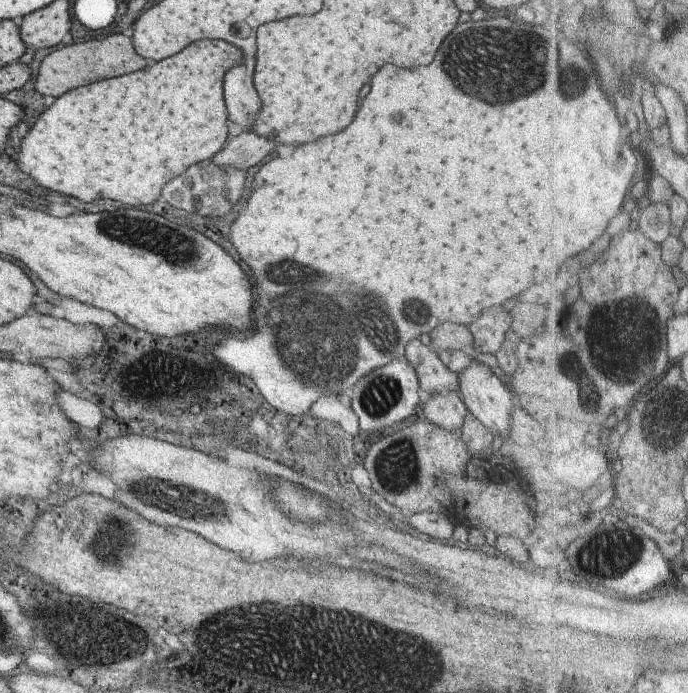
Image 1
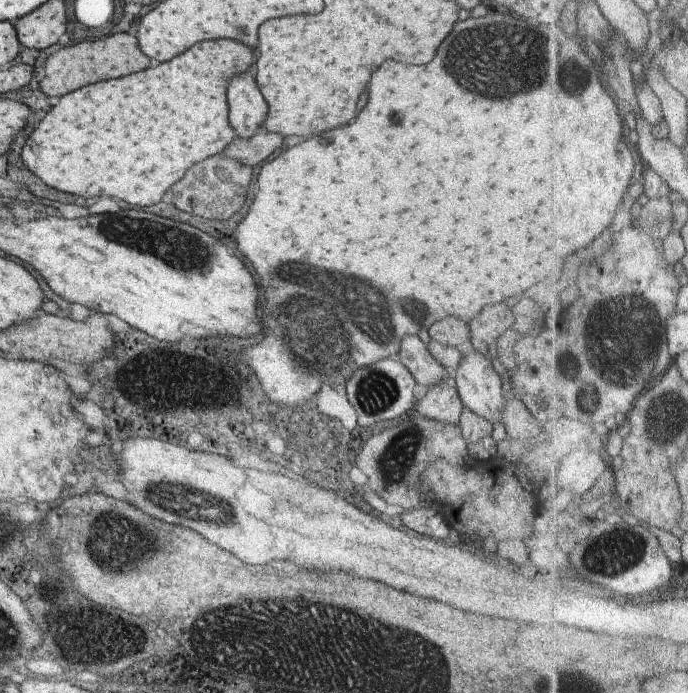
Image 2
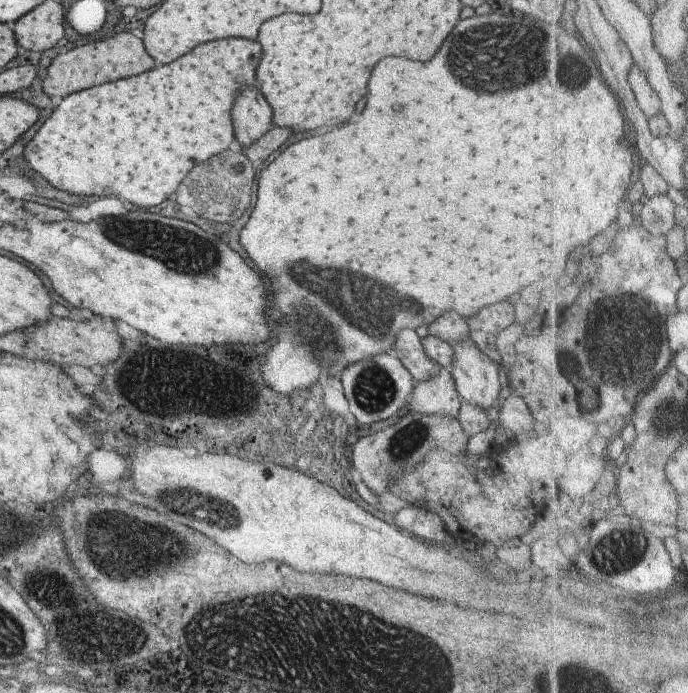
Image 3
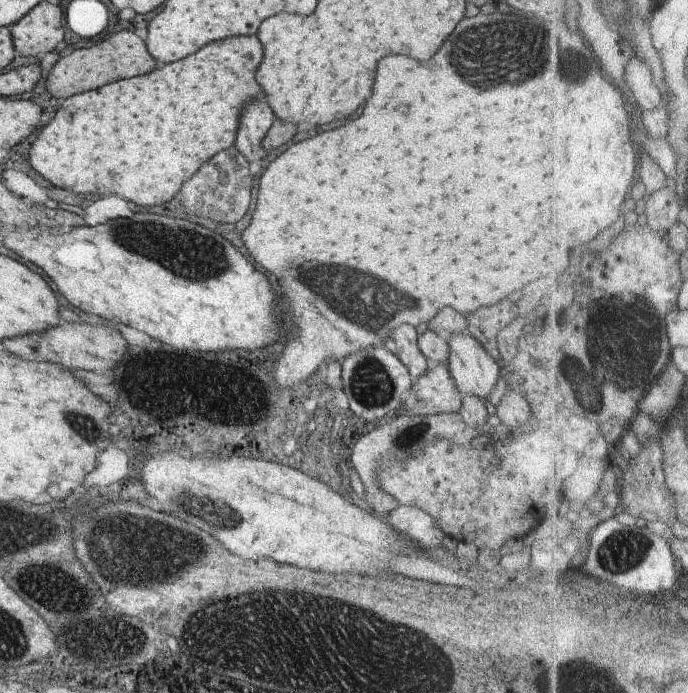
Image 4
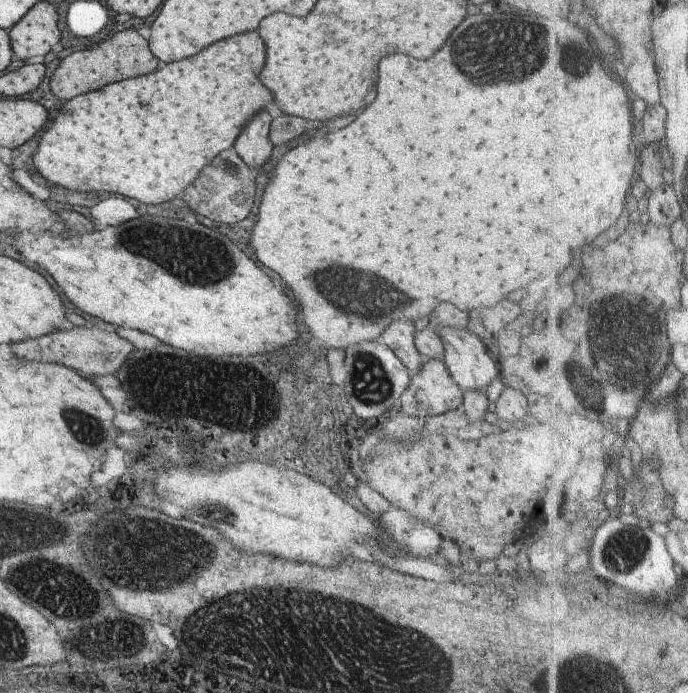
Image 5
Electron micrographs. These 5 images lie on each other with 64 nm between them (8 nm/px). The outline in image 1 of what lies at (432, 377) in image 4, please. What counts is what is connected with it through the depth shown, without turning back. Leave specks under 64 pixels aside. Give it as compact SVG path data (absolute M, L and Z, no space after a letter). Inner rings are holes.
M453 389L429 395L421 404L421 412L430 423L450 431L460 430L468 414L459 394Z

